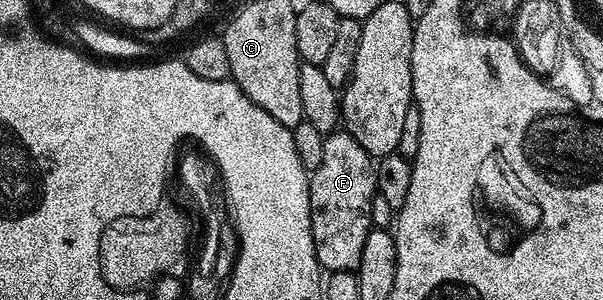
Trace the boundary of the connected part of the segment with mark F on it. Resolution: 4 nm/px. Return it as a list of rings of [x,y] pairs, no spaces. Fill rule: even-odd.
[[[336,131],[324,136],[321,165],[309,177],[309,207],[315,254],[320,270],[328,274],[355,273],[359,268],[361,250],[373,227],[371,208],[377,192],[375,167],[376,162],[351,133]]]

